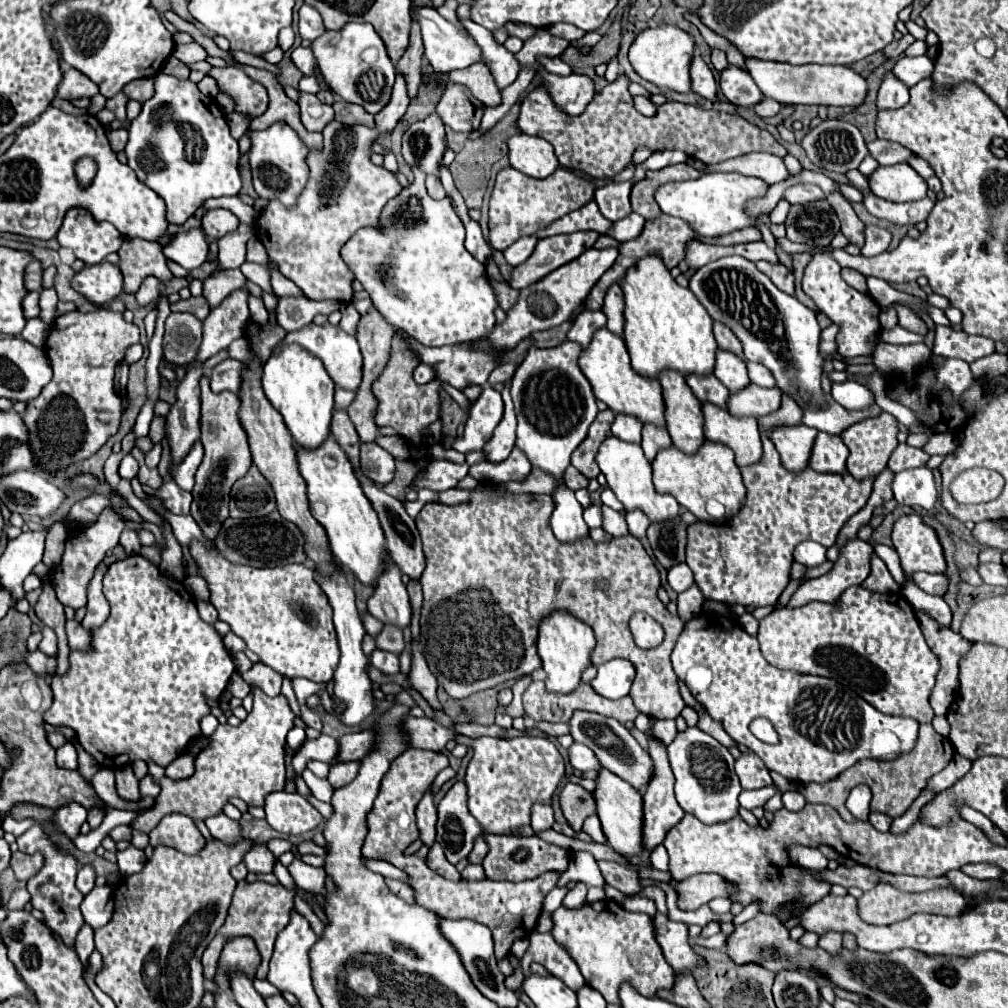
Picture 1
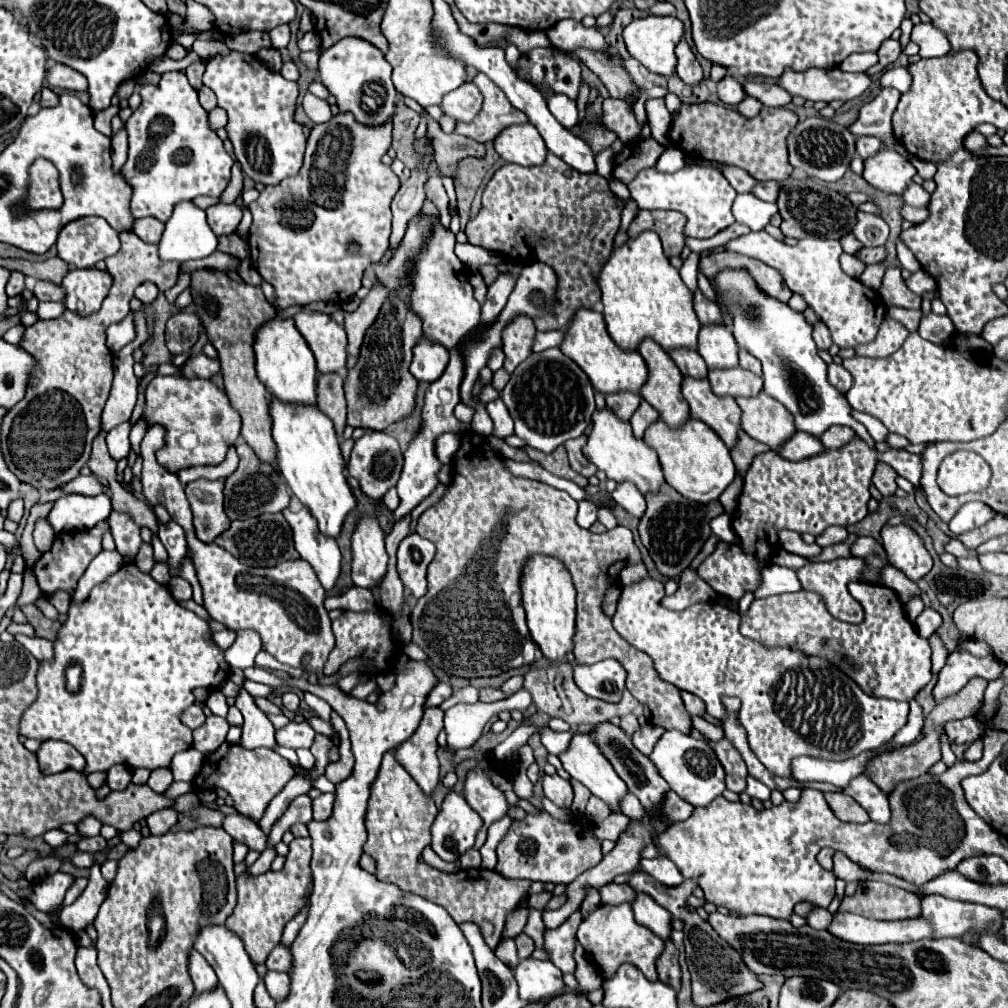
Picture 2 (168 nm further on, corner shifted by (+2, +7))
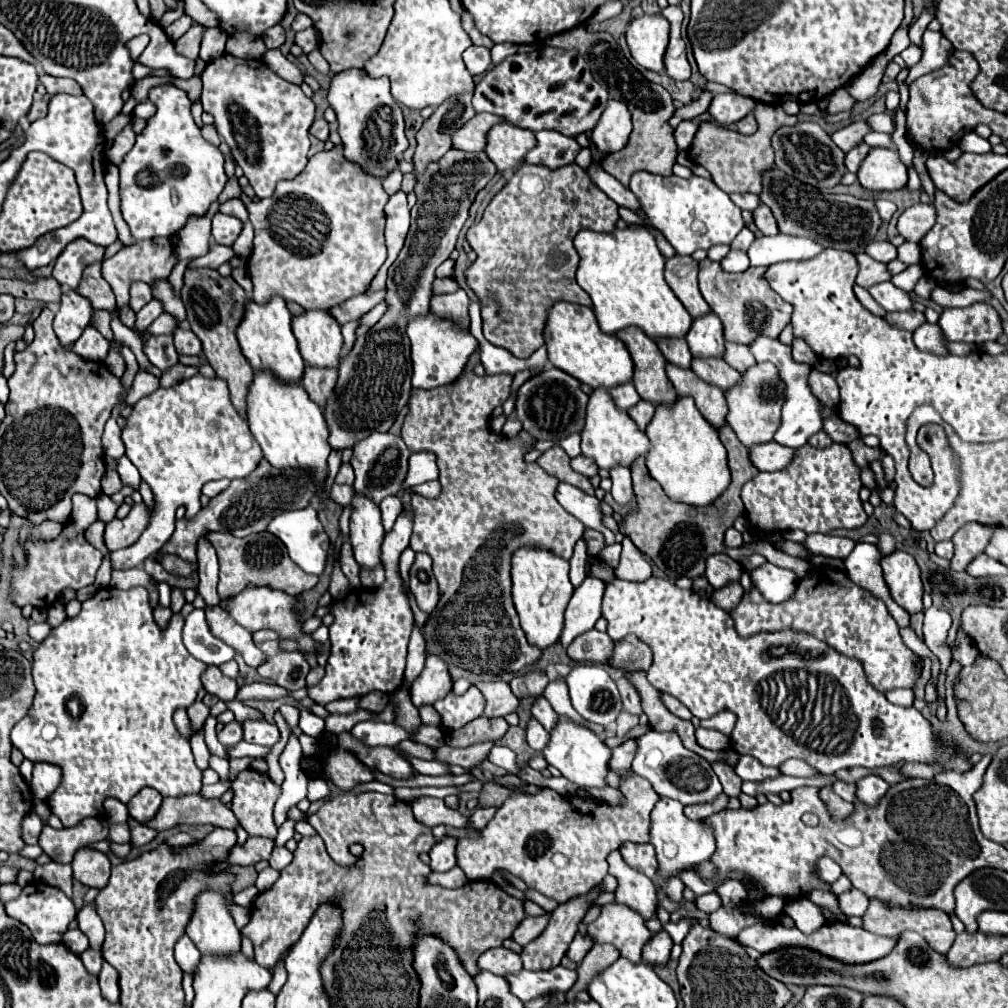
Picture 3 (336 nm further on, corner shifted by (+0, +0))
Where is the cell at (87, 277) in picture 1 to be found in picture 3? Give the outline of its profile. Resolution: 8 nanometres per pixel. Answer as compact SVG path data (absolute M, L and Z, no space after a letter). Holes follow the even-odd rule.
M66 292L54 318L54 332L60 344L62 346L74 344L88 326L90 316L92 316L92 304L76 292Z

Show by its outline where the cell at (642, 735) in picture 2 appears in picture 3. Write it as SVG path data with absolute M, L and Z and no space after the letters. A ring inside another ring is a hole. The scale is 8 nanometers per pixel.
M629 739L622 746L612 748L610 770L620 776L618 790L622 794L618 804L560 796L550 788L542 788L532 796L510 796L482 828L478 838L458 840L458 866L469 880L490 880L492 872L502 868L558 902L586 894L608 874L606 856L612 850L618 850L626 840L636 844L650 842L650 812L660 796L646 778L636 776L628 766L636 748L637 739Z

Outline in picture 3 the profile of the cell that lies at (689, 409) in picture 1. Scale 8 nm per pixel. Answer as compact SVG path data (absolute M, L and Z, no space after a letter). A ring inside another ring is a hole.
M624 328L622 332L618 332L618 338L624 340L632 360L634 360L634 388L638 390L642 400L650 400L652 404L672 404L676 400L676 392L674 386L670 384L668 376L666 376L666 358L662 356L662 352L658 350L656 342L652 338L648 338L640 328Z

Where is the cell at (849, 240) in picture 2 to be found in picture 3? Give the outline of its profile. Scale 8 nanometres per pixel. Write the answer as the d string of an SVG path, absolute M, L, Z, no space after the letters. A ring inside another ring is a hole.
M860 252L860 254L856 256L856 260L858 260L858 264L860 264L860 274L858 274L858 280L856 280L858 286L870 288L870 286L874 286L876 282L886 282L886 280L892 278L892 274L888 272L886 264L872 260L868 254Z

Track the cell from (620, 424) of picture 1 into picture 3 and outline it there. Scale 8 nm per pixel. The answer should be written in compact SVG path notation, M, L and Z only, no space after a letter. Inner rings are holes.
M626 382L626 384L622 384L622 386L614 386L614 388L610 388L610 394L612 394L614 402L618 404L618 408L622 408L622 410L632 408L632 406L640 400L636 388L634 388L630 382Z

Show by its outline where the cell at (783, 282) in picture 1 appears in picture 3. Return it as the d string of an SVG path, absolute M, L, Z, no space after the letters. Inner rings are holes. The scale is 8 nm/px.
M704 258L700 262L700 290L712 312L722 320L724 338L738 344L752 344L758 336L778 338L784 326L790 322L792 308L786 304L764 278L766 268L748 268L742 274L724 272L718 262Z

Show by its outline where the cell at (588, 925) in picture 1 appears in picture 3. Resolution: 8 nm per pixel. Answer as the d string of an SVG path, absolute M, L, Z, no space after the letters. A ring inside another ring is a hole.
M616 902L600 906L600 916L588 924L588 932L596 944L614 944L628 960L642 960L642 944L652 936L638 912Z

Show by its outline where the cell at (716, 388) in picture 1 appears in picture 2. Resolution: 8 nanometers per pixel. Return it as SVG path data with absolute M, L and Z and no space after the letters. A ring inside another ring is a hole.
M676 349L676 353L668 353L674 363L678 365L678 369L682 371L682 375L686 377L694 377L694 379L706 379L708 375L708 367L704 363L704 359L690 349Z

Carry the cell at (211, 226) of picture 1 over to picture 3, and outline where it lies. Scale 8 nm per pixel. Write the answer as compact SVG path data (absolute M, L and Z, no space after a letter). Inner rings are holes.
M216 214L212 218L212 238L222 246L232 246L242 232L242 222L234 216Z

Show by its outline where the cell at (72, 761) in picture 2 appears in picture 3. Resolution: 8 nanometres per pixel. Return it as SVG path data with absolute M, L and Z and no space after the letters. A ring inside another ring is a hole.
M34 764L32 782L30 782L34 798L46 800L58 784L60 784L60 772L58 768L54 768L54 764Z

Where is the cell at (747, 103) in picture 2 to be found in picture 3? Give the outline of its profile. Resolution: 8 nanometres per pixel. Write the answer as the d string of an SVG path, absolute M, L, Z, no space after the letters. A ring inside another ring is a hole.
M754 114L744 116L744 118L736 124L736 130L742 132L742 134L754 134L754 132L756 132L756 118L754 118Z

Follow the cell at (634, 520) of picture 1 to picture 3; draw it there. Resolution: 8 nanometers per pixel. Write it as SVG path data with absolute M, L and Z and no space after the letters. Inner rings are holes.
M614 466L610 468L610 480L612 480L612 496L618 504L628 504L630 498L634 496L632 490L632 478L630 478L630 470L626 466Z

